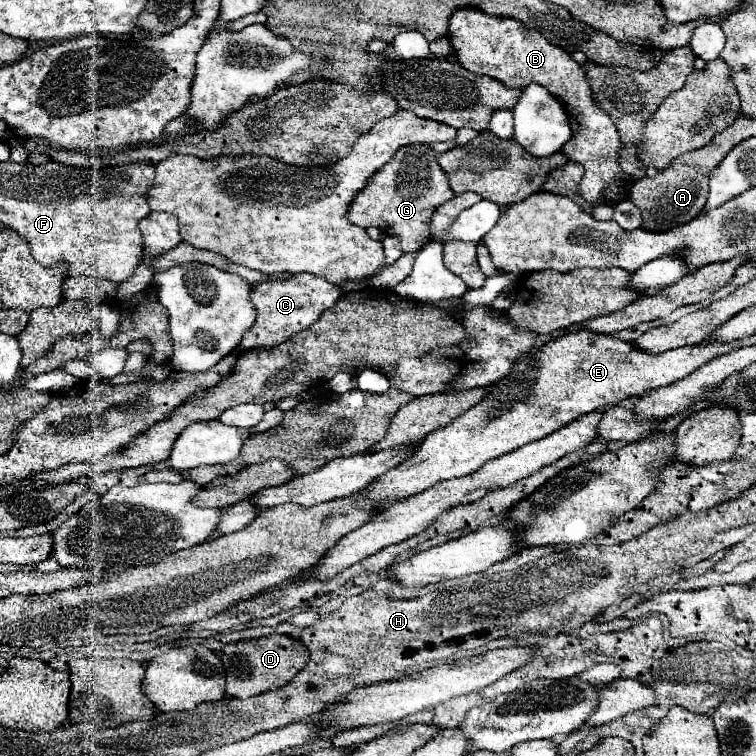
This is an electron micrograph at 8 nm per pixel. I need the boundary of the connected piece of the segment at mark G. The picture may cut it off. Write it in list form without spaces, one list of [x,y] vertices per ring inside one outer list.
[[[425,143],[399,147],[397,155],[385,167],[381,167],[369,183],[365,183],[363,191],[359,191],[349,205],[347,219],[359,227],[377,227],[387,235],[399,235],[401,247],[405,253],[419,251],[425,243],[429,243],[429,219],[433,211],[453,199],[455,193],[449,187],[449,179],[441,165],[437,163],[435,151]]]

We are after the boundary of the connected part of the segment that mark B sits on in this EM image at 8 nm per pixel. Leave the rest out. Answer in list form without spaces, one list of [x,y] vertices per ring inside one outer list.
[[[459,7],[451,15],[447,37],[457,53],[457,61],[467,71],[489,75],[507,87],[527,87],[531,81],[535,81],[543,85],[549,93],[563,99],[565,111],[571,113],[569,119],[573,119],[571,121],[573,137],[565,143],[563,153],[585,167],[585,175],[579,183],[581,195],[587,201],[597,201],[605,195],[603,189],[609,183],[621,181],[623,193],[617,201],[611,201],[611,205],[627,199],[631,185],[625,185],[625,183],[631,183],[631,179],[625,179],[625,175],[621,175],[619,133],[615,129],[615,123],[609,119],[609,115],[595,105],[593,95],[589,93],[591,89],[585,77],[585,69],[579,63],[569,59],[569,55],[561,47],[553,47],[541,33],[531,31],[517,19],[487,15],[485,11],[475,11],[471,7]]]

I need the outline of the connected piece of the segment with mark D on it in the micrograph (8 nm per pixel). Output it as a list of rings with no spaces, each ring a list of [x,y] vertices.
[[[269,635],[269,637],[249,639],[249,641],[227,643],[219,651],[219,657],[227,673],[227,695],[245,699],[251,695],[265,693],[267,689],[281,687],[283,683],[293,679],[309,661],[309,651],[299,639],[287,635]]]

